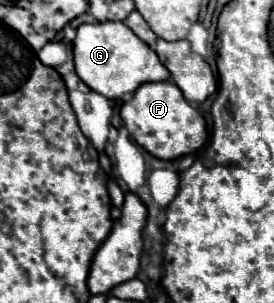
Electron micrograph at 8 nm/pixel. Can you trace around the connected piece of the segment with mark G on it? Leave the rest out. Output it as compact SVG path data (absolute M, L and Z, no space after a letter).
M124 22L82 24L76 30L74 64L82 82L108 100L118 100L124 94L132 94L144 82L162 82L170 78L170 72L158 60L158 54Z

